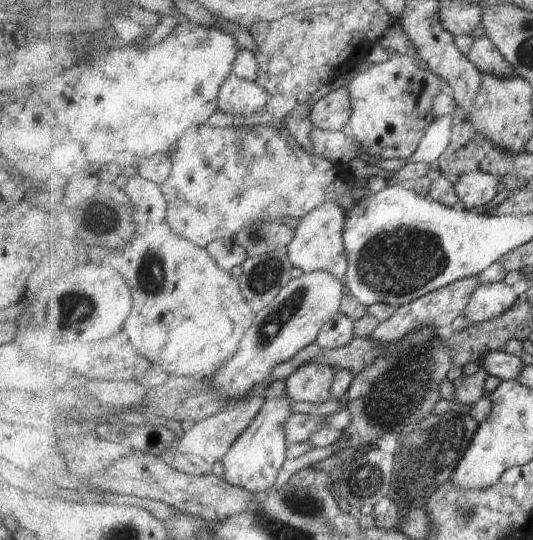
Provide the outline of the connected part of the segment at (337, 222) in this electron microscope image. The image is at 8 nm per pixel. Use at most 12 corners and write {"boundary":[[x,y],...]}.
{"boundary":[[347,206],[302,217],[286,247],[294,267],[345,281]]}

